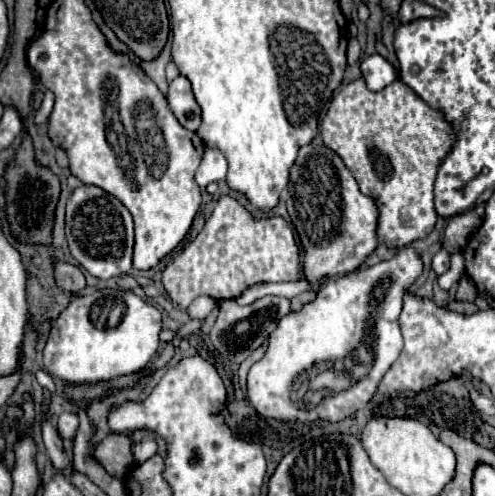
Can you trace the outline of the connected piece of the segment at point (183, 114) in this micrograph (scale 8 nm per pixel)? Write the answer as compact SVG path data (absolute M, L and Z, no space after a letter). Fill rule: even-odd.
M179 75L173 83L169 83L169 93L167 93L167 103L177 117L177 121L189 129L197 131L201 125L201 109L193 97L191 83L187 77Z

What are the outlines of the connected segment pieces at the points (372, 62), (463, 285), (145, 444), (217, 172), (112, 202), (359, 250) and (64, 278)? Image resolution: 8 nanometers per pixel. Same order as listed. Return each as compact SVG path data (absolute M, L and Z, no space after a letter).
M371 55L361 63L361 73L367 81L367 87L371 91L381 91L385 89L389 83L393 83L397 79L397 71L395 67L381 55Z
M463 275L461 281L459 281L459 287L457 287L455 299L457 299L457 301L469 301L469 303L473 303L475 297L477 297L477 289L475 289L473 281L471 281L467 275Z
M135 431L133 433L133 443L135 443L135 463L141 465L145 463L149 457L155 455L157 451L157 443L153 441L153 437L147 431Z
M207 147L205 157L203 157L203 161L201 161L201 167L199 167L197 175L195 175L197 185L199 185L201 189L205 189L209 183L225 179L225 175L227 175L227 161L225 161L223 153L217 151L217 149L209 149L209 147Z
M83 185L73 191L67 201L65 237L77 263L97 279L125 275L133 257L133 219L125 205L99 187Z
M321 143L301 147L291 169L287 193L287 213L303 247L303 277L313 291L319 291L335 275L357 271L373 255L379 245L379 209L371 197L359 191L355 177L337 153Z
M53 261L53 275L55 275L57 287L63 289L63 291L77 293L77 291L83 291L85 289L83 271L77 269L75 265L61 263L61 261Z

